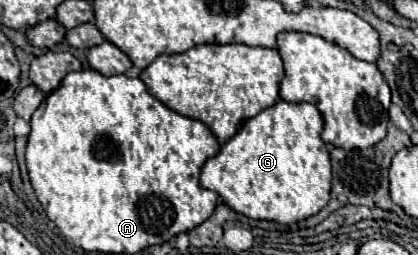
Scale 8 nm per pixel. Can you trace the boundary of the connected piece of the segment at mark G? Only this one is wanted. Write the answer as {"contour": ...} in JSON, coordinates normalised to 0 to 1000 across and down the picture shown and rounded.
{"contour":[[[663,396],[658,412],[591,467],[572,498],[572,514],[543,561],[529,569],[524,600],[486,639],[481,725],[490,741],[514,749],[557,827],[581,835],[600,859],[644,859],[682,882],[715,875],[763,835],[787,788],[792,631],[778,561],[768,553],[768,514],[773,514],[773,467],[754,412]]]}

